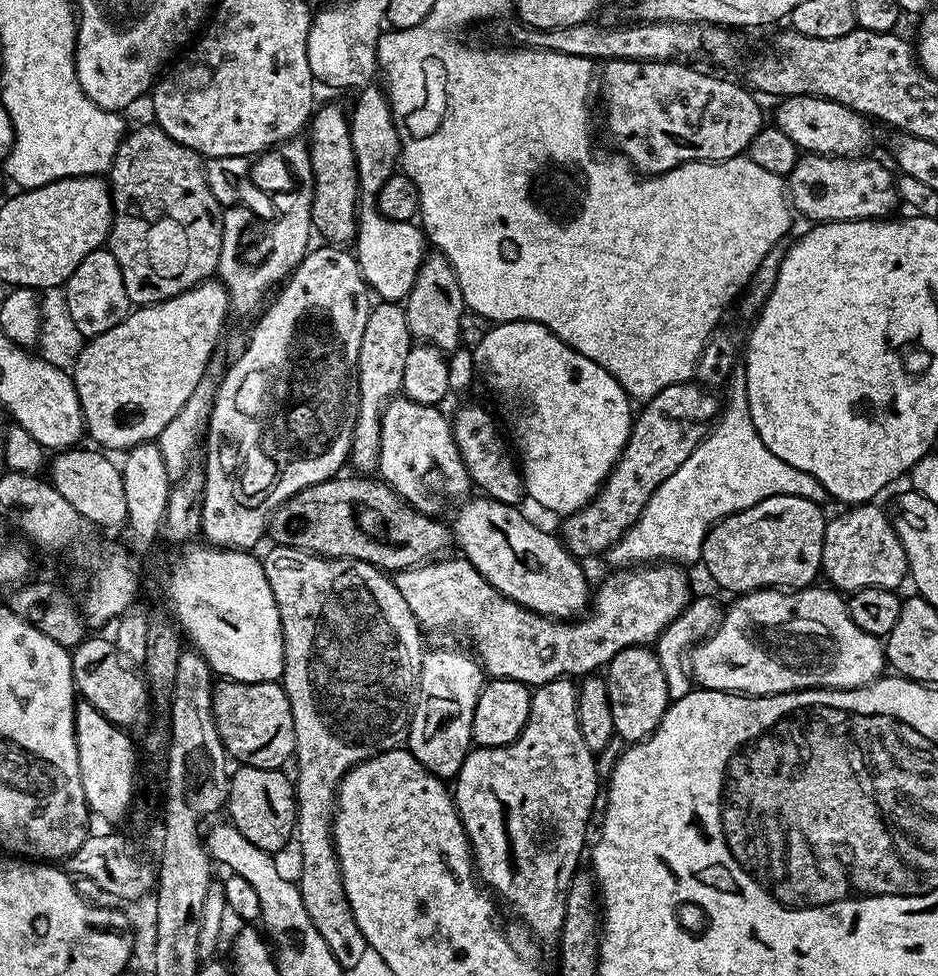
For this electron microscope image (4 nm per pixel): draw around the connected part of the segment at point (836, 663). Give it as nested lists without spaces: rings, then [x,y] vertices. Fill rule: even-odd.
[[[809,586],[799,590],[781,590],[778,588],[761,588],[758,592],[746,592],[735,597],[732,605],[727,605],[721,615],[720,625],[712,631],[712,635],[701,640],[690,653],[690,676],[699,687],[713,688],[719,692],[735,692],[745,696],[773,696],[779,692],[801,692],[804,688],[861,688],[870,682],[879,680],[886,668],[884,644],[870,634],[866,634],[850,618],[845,597],[831,587],[816,588]]]

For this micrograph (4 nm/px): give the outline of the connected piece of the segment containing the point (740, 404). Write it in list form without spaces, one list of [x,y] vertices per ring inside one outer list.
[[[738,362],[730,374],[722,396],[722,411],[708,436],[646,502],[642,514],[624,531],[624,537],[612,545],[606,559],[616,570],[644,566],[649,562],[671,562],[681,566],[700,560],[700,547],[712,525],[724,516],[746,510],[766,498],[793,496],[824,502],[828,491],[806,470],[782,462],[762,442],[750,418],[746,390],[746,370]]]

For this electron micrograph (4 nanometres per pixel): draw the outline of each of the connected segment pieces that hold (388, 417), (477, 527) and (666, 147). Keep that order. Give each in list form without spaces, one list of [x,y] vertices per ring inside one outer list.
[[[400,394],[388,401],[380,416],[379,479],[413,510],[433,518],[443,517],[443,512],[463,501],[469,495],[468,488],[473,487],[452,437],[449,417],[440,410],[437,405],[420,405]]]
[[[487,498],[472,499],[465,499],[455,509],[456,517],[450,520],[452,539],[455,547],[464,551],[461,552],[463,559],[469,560],[478,570],[478,574],[482,574],[482,578],[486,578],[486,582],[494,586],[494,590],[524,608],[558,620],[579,617],[590,604],[590,588],[588,592],[588,580],[580,569],[581,561],[573,556],[555,535],[552,537],[546,529],[539,528],[532,520],[527,520],[519,512],[519,507]]]
[[[606,60],[603,61],[601,70],[598,72],[598,96],[604,99],[604,124],[608,127],[608,136],[612,139],[612,144],[619,155],[625,156],[629,164],[637,172],[646,176],[659,176],[661,172],[674,170],[679,164],[688,164],[692,160],[727,160],[730,156],[739,156],[747,153],[750,142],[754,134],[758,134],[765,123],[764,116],[760,113],[760,104],[755,100],[747,87],[739,88],[736,84],[731,84],[728,80],[723,80],[720,76],[707,76],[704,72],[699,72],[696,68],[687,68],[684,62],[669,62],[666,60]]]

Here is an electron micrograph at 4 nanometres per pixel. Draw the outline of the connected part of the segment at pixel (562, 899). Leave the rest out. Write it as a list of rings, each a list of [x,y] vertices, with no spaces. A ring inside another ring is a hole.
[[[571,679],[551,680],[549,684],[541,684],[532,692],[532,705],[526,726],[520,732],[520,737],[512,744],[507,744],[505,748],[482,748],[473,747],[468,753],[468,757],[462,762],[460,773],[454,778],[454,799],[456,809],[460,815],[460,821],[464,827],[464,832],[468,835],[468,846],[472,850],[472,863],[479,883],[501,905],[505,904],[534,935],[540,940],[555,941],[560,935],[564,925],[564,915],[566,914],[566,898],[570,890],[570,882],[574,874],[581,867],[580,855],[585,855],[588,840],[588,823],[592,820],[592,807],[596,804],[596,791],[601,791],[602,780],[596,774],[596,758],[593,752],[588,749],[586,742],[582,742],[582,730],[578,730],[578,698],[576,697],[578,688]]]

